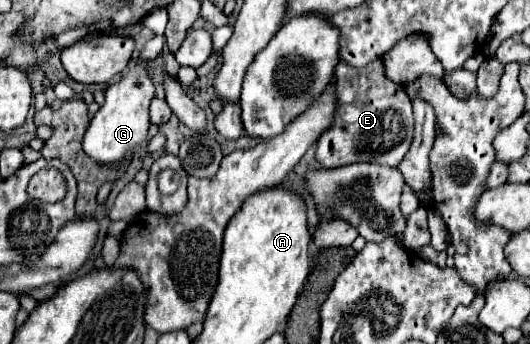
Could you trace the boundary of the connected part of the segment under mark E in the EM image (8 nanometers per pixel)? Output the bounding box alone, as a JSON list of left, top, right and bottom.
[315,59,413,169]

